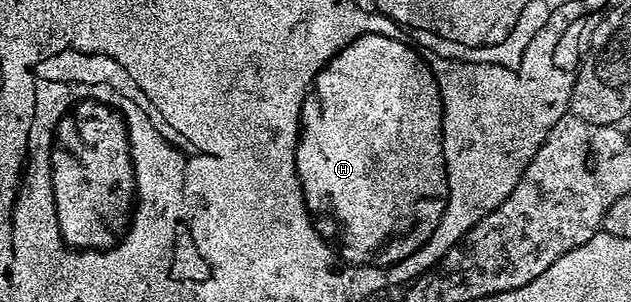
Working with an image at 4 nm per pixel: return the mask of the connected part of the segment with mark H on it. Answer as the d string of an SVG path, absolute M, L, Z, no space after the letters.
M354 36L342 46L322 68L322 76L316 80L302 103L302 118L298 149L294 151L294 161L298 171L298 181L306 199L315 228L323 240L335 249L348 264L374 264L378 268L387 268L390 264L416 254L436 230L440 218L446 209L448 198L448 174L446 173L446 142L444 139L444 97L438 87L441 85L440 70L427 57L423 47L413 46L402 41L402 36Z

